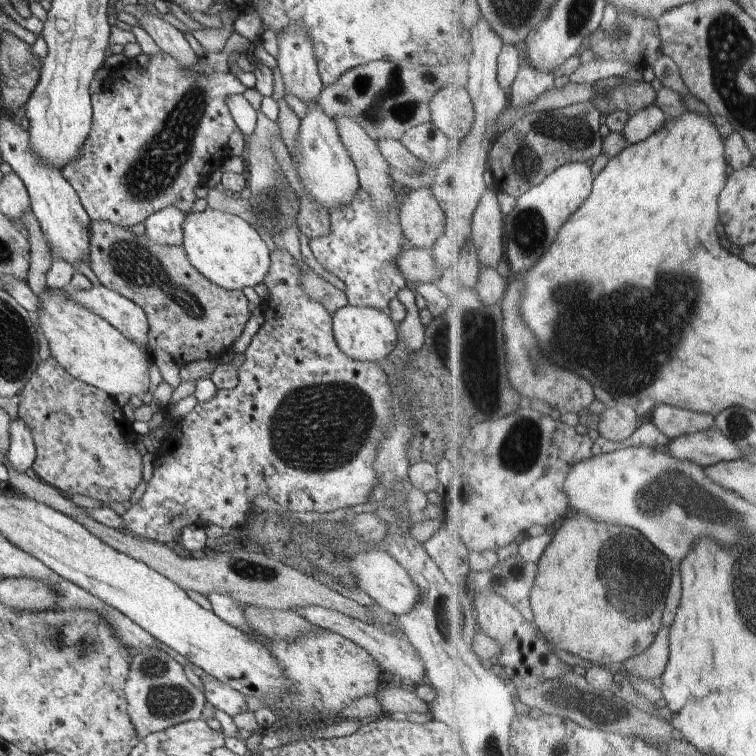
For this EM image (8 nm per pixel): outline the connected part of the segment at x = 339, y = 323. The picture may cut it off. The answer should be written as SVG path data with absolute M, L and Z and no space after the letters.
M350 304L339 308L333 314L332 328L338 350L342 350L348 358L356 362L382 363L396 346L395 323L390 320L389 313L377 308L357 307Z

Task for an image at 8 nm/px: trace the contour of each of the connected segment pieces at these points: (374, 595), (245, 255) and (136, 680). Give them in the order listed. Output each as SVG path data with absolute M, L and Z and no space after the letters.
M382 548L356 552L356 556L352 556L352 576L356 580L356 586L364 594L368 594L378 606L394 615L410 612L422 594L420 586L408 576L408 572Z
M206 207L204 211L186 213L182 230L182 245L190 264L216 286L231 291L246 286L254 287L263 282L264 276L270 270L270 250L260 233L239 215Z
M145 650L133 656L123 689L128 702L128 716L134 724L138 740L183 722L198 720L204 710L205 694L194 686L180 662L161 650Z

